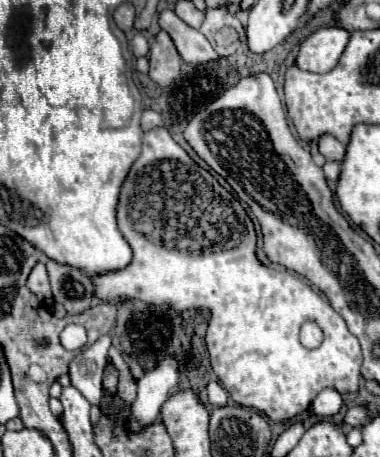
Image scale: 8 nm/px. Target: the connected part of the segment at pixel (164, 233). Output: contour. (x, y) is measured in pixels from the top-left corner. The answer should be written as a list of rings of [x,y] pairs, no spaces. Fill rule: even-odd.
[[[164,127],[144,133],[142,153],[132,165],[120,193],[118,227],[130,243],[134,259],[122,271],[96,275],[92,279],[96,297],[102,301],[140,299],[176,311],[208,309],[212,313],[212,333],[206,333],[210,363],[220,385],[238,405],[258,409],[268,415],[270,421],[286,421],[304,413],[326,387],[334,387],[338,393],[358,391],[362,351],[344,319],[308,283],[258,261],[254,223],[240,201],[206,169],[194,163]],[[304,321],[314,321],[322,329],[324,341],[318,349],[306,349],[300,343],[298,335]]]

